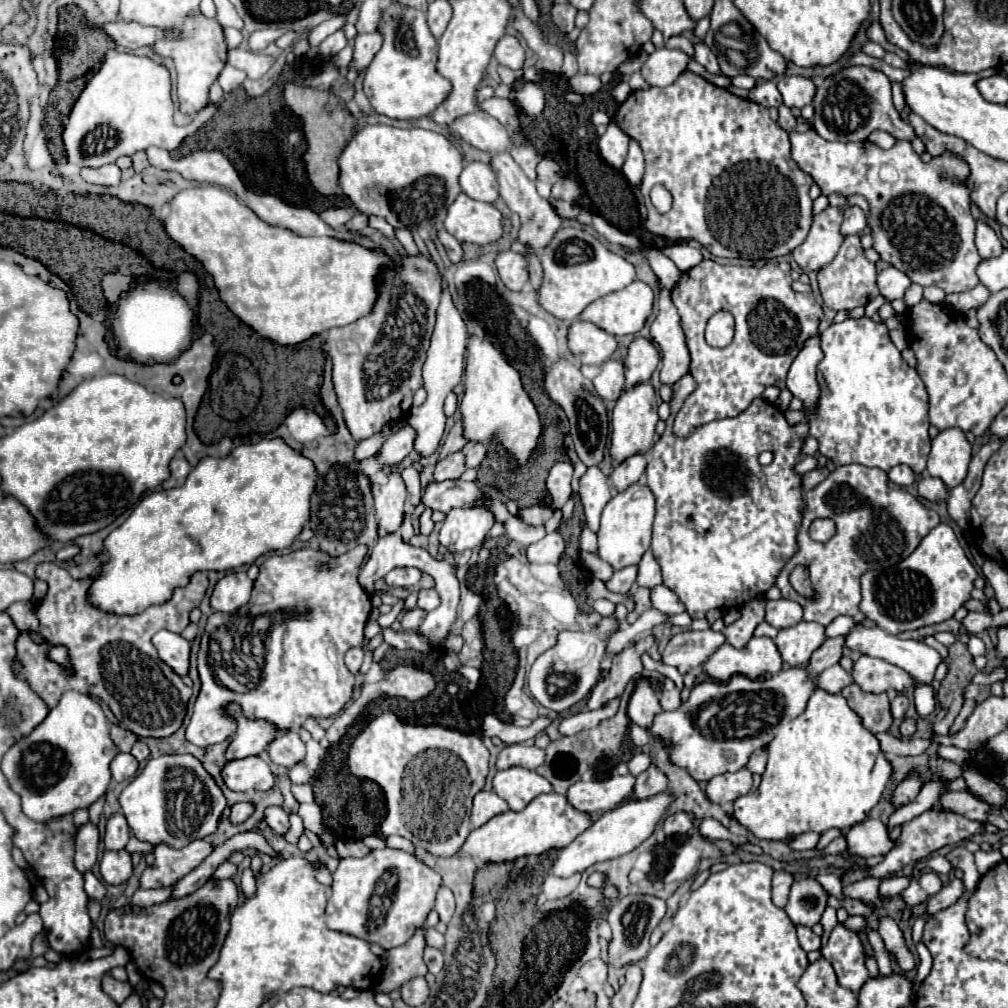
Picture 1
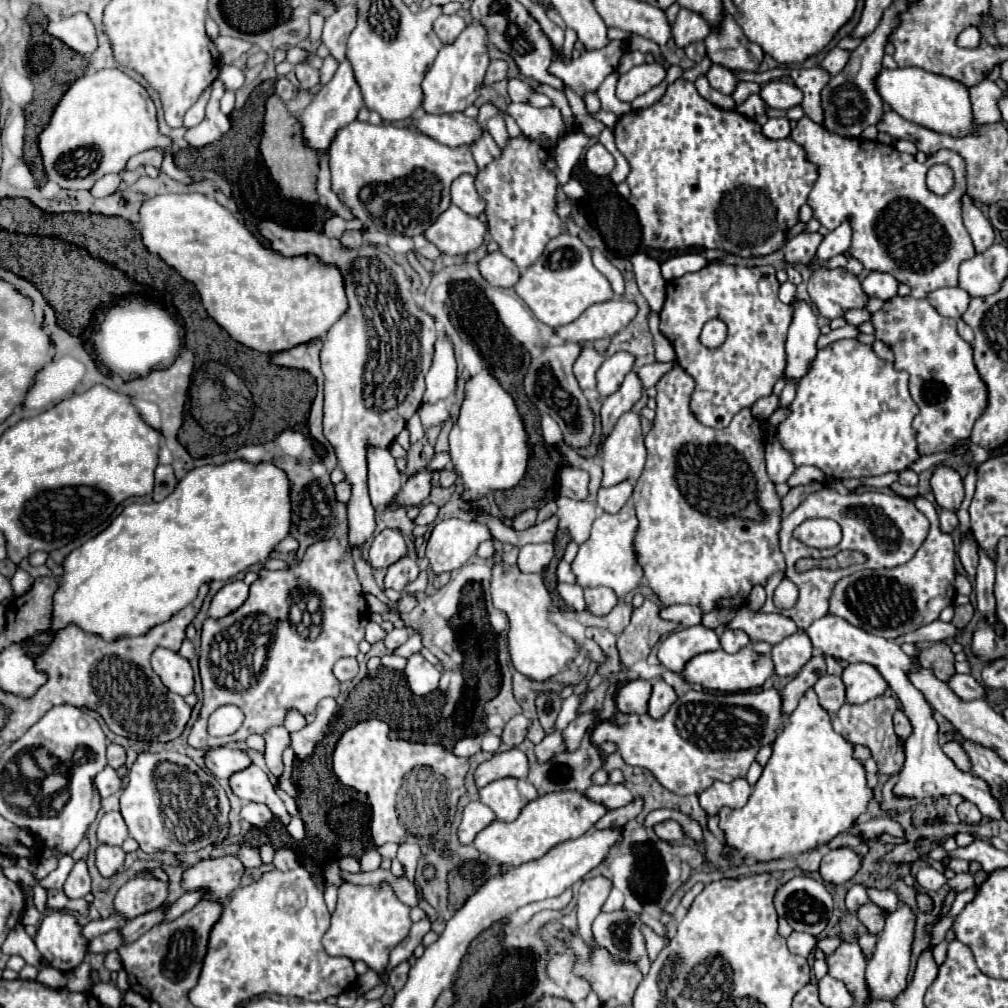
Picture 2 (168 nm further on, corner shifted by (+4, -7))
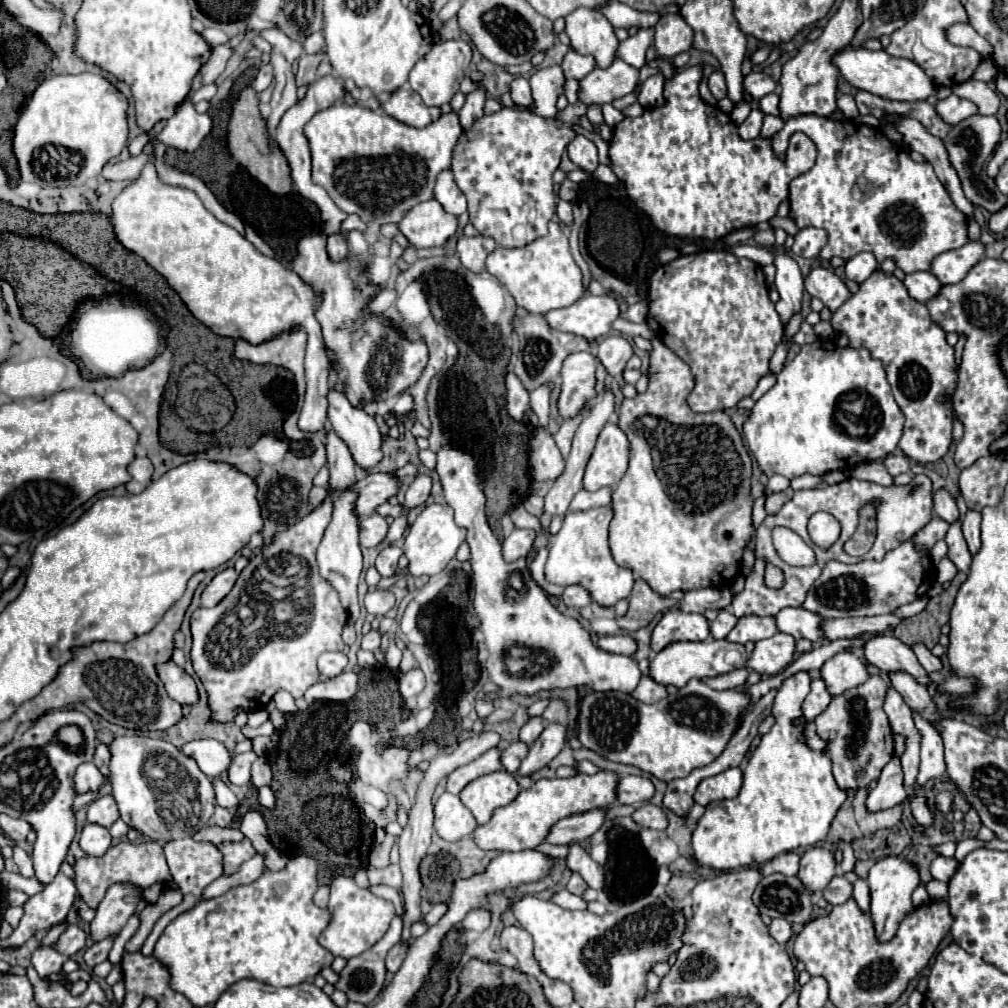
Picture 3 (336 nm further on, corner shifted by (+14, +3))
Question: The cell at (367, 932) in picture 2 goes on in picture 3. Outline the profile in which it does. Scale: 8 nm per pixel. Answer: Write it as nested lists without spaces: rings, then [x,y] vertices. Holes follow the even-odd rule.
[[[337,876],[331,882],[331,898],[329,898],[329,912],[331,922],[319,936],[319,944],[327,948],[333,956],[341,958],[353,958],[361,952],[369,950],[375,942],[383,938],[383,934],[389,930],[389,922],[395,916],[395,906],[389,900],[383,900],[375,894],[371,894],[365,888],[359,888],[353,878],[349,876]]]

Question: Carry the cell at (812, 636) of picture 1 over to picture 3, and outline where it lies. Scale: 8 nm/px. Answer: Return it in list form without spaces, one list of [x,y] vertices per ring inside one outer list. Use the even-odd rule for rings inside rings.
[[[777,632],[771,638],[759,640],[755,644],[755,654],[751,654],[747,666],[761,676],[773,676],[785,670],[793,662],[795,638],[791,634]]]

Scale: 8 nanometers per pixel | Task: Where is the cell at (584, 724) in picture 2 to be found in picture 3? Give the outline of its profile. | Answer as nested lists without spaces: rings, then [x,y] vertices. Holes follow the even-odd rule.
[[[547,722],[541,736],[533,742],[525,762],[521,762],[519,772],[529,776],[529,774],[533,774],[533,770],[543,768],[561,752],[561,748],[565,744],[567,744],[567,728],[557,722]]]

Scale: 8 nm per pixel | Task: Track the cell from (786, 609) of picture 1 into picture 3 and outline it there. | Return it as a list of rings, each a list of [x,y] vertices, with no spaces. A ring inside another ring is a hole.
[[[743,616],[739,618],[737,626],[729,632],[727,640],[737,644],[747,642],[759,642],[763,638],[769,638],[777,632],[777,624],[773,616]]]

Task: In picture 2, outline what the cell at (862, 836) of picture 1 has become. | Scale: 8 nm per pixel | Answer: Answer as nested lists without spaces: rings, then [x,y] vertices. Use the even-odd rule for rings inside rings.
[[[851,848],[829,850],[819,866],[819,874],[825,882],[843,884],[855,876],[861,866],[861,858]]]

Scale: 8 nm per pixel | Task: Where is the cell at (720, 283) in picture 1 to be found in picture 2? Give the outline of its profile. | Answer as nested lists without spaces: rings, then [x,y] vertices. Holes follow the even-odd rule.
[[[707,264],[697,272],[667,282],[667,298],[661,310],[659,330],[673,344],[679,366],[689,376],[693,376],[697,384],[691,398],[691,410],[701,424],[711,428],[729,426],[731,418],[739,410],[751,408],[759,398],[769,396],[773,392],[773,384],[785,372],[787,366],[785,338],[787,338],[787,328],[791,324],[793,308],[789,304],[779,302],[777,290],[779,290],[779,282],[775,278],[773,266],[745,268],[745,266]],[[713,318],[723,320],[727,324],[727,342],[723,342],[719,348],[707,348],[699,342],[703,324]]]

